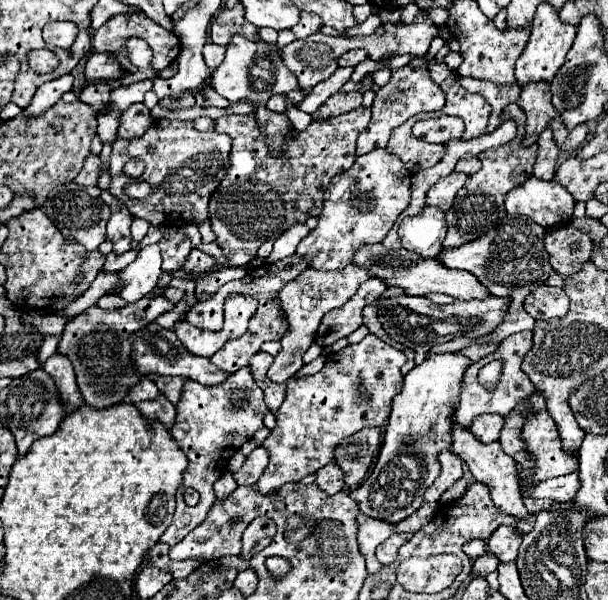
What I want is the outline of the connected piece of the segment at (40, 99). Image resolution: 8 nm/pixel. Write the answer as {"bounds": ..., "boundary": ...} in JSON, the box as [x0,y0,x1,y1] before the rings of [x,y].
{"bounds":[22,75,72,115],"boundary":[[[64,75],[60,79],[48,81],[34,93],[34,99],[30,101],[28,107],[22,109],[22,113],[24,115],[38,115],[38,113],[48,111],[70,89],[72,89],[72,75]]]}

